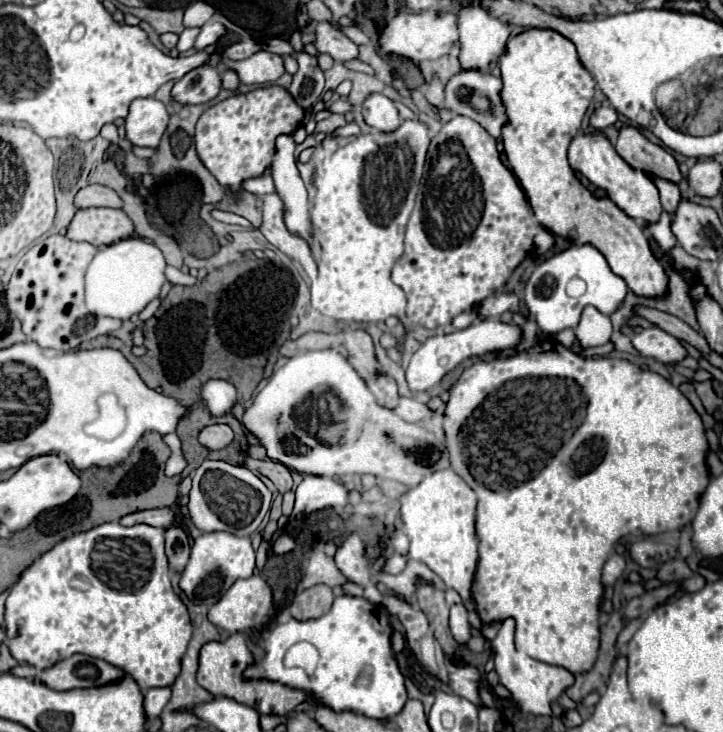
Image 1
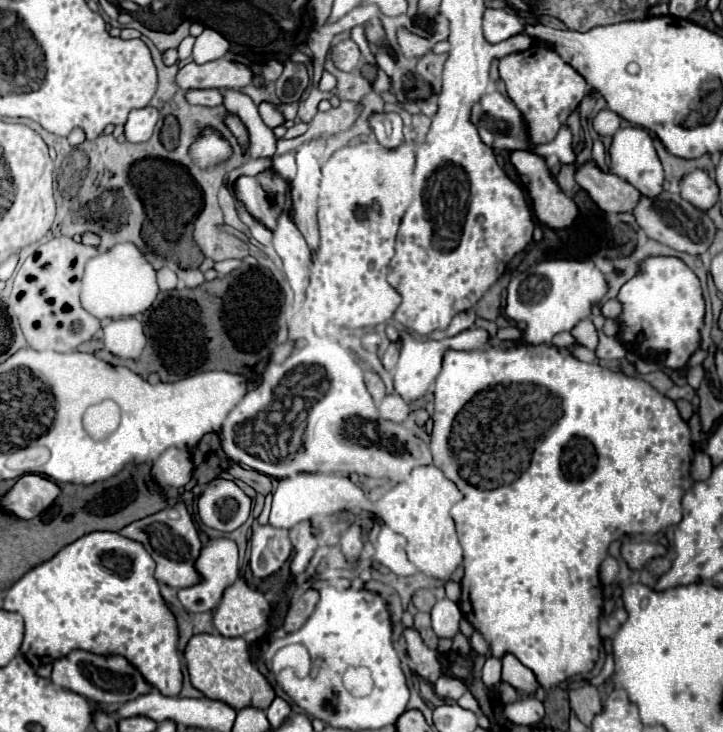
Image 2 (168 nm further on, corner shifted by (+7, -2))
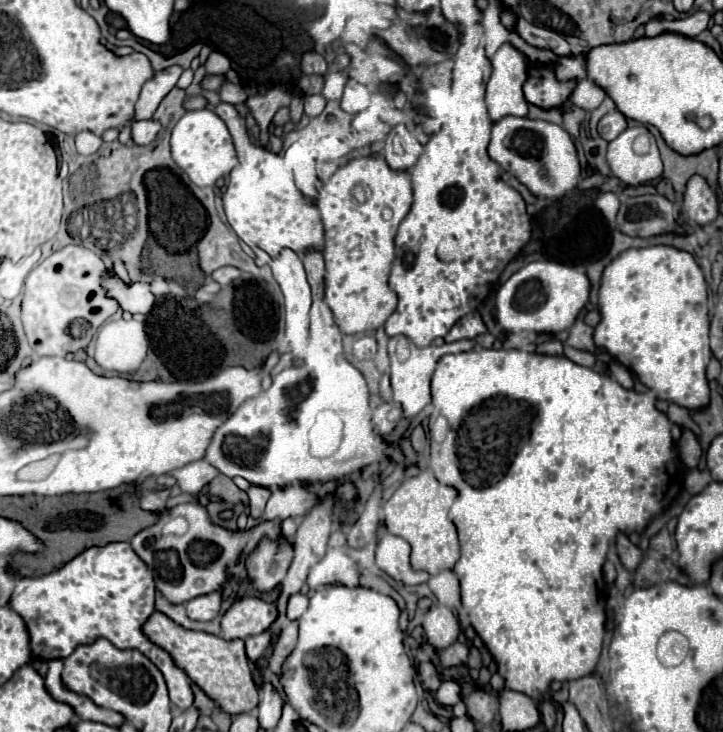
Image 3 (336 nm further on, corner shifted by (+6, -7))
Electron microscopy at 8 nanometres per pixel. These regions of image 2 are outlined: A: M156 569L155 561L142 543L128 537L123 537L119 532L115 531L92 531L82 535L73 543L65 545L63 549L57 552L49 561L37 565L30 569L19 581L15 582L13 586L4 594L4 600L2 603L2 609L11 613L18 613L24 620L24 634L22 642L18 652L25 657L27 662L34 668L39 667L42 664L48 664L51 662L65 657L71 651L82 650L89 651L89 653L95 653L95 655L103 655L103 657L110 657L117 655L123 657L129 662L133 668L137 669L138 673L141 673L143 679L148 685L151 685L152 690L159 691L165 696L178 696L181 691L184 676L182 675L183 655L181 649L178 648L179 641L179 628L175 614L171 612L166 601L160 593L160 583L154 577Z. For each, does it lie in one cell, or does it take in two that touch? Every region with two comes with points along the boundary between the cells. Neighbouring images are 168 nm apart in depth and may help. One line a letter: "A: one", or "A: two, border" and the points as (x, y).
A: one

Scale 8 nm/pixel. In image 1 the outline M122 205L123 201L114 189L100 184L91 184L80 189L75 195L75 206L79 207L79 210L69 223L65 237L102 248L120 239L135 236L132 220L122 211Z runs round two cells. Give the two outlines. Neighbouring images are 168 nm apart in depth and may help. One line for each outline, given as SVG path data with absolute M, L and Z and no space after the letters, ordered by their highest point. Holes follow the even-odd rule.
M91 184L75 195L75 206L83 209L89 207L122 208L123 201L114 189L100 184Z
M107 207L79 208L65 234L72 241L90 243L97 248L129 236L135 236L132 220L121 208Z

